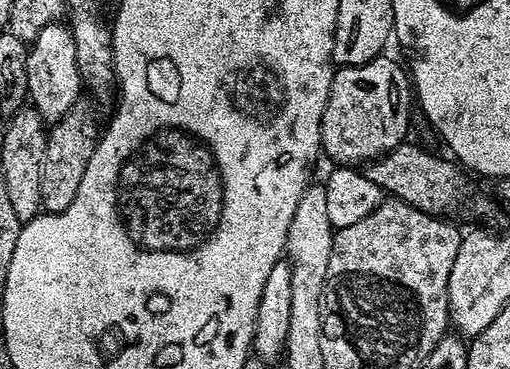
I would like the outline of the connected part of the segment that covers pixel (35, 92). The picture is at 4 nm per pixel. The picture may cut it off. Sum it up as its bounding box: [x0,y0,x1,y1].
[27,20,83,124]

